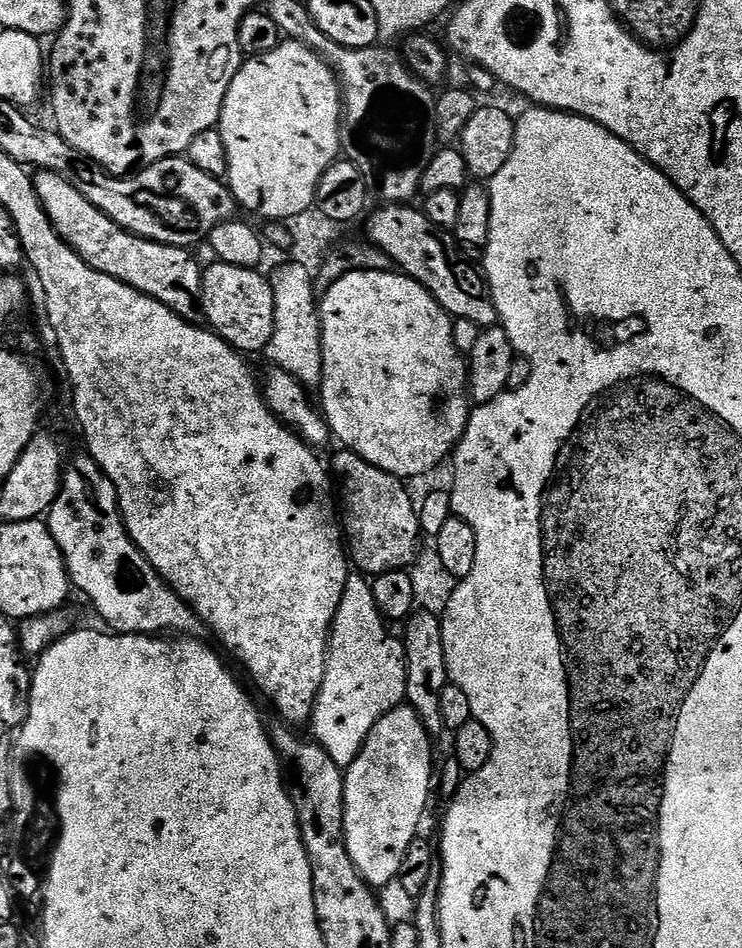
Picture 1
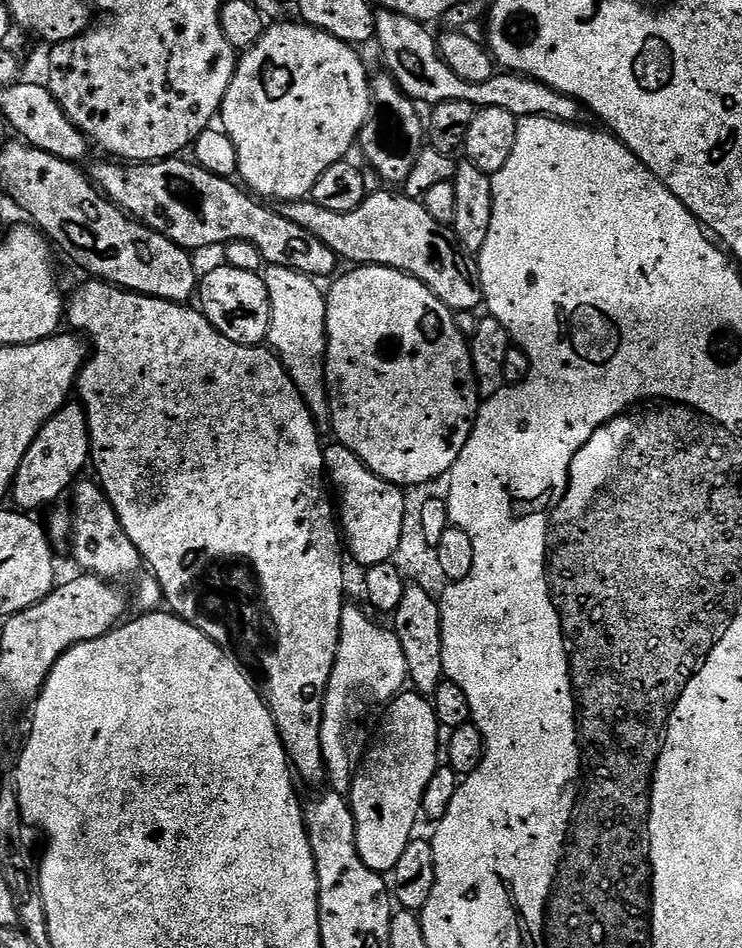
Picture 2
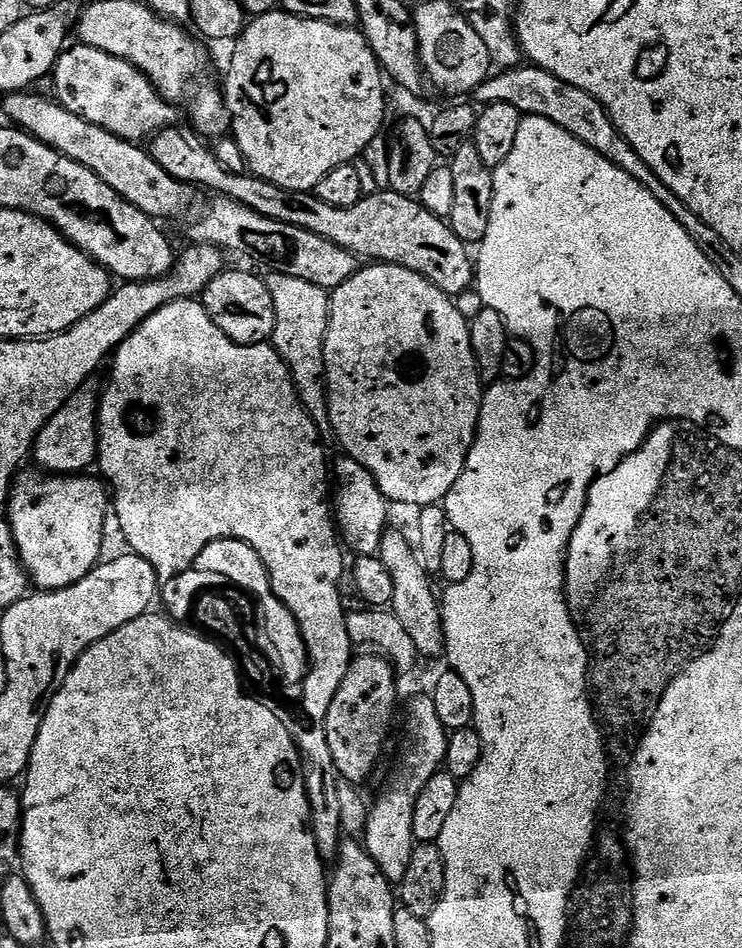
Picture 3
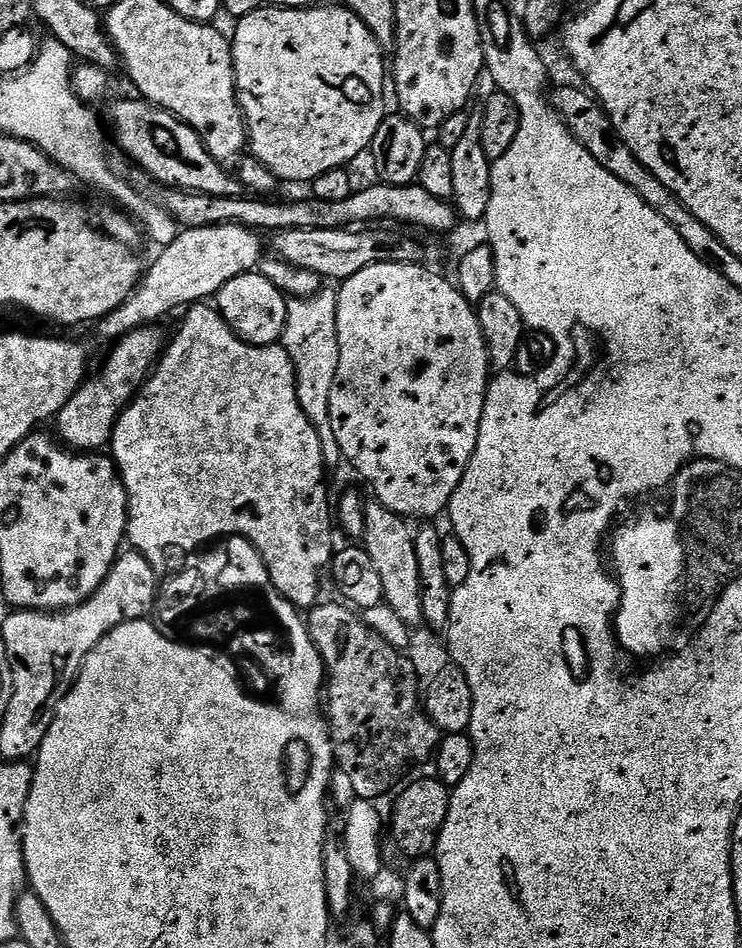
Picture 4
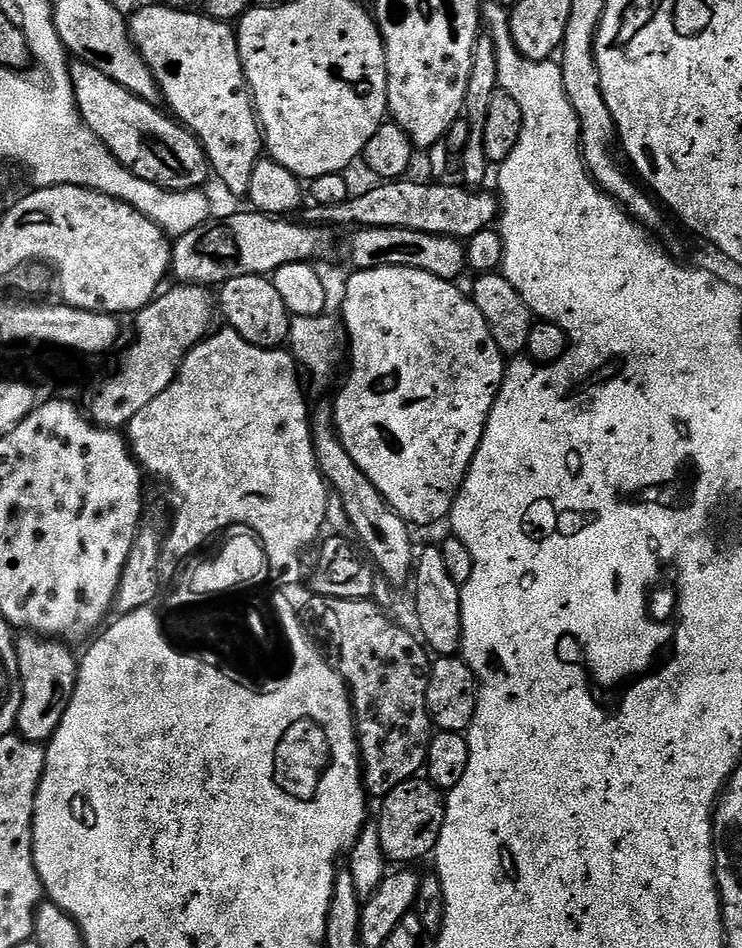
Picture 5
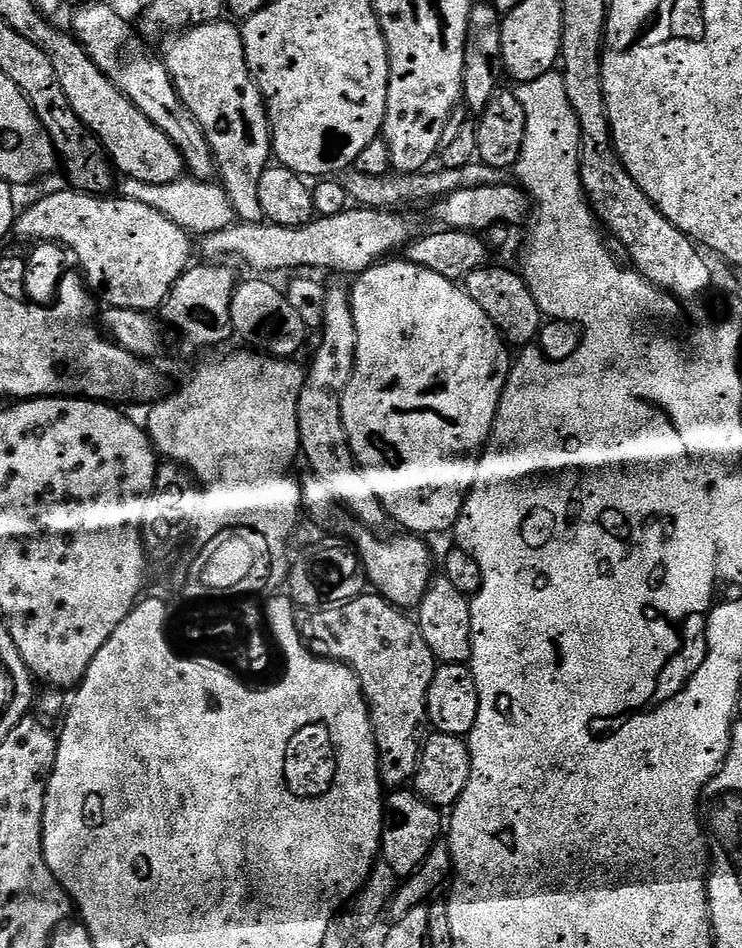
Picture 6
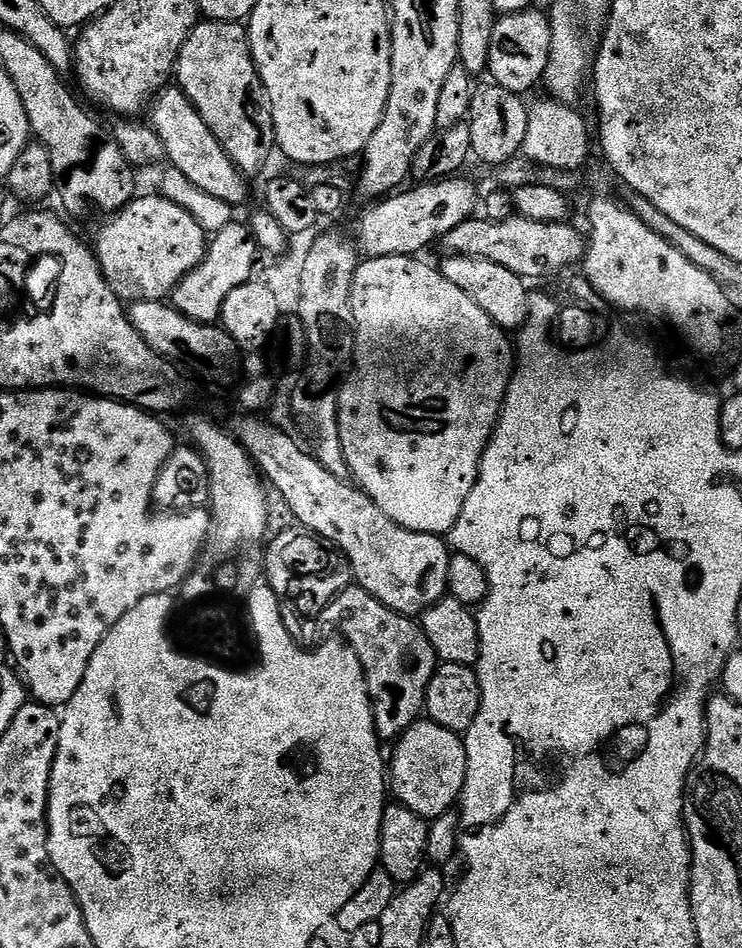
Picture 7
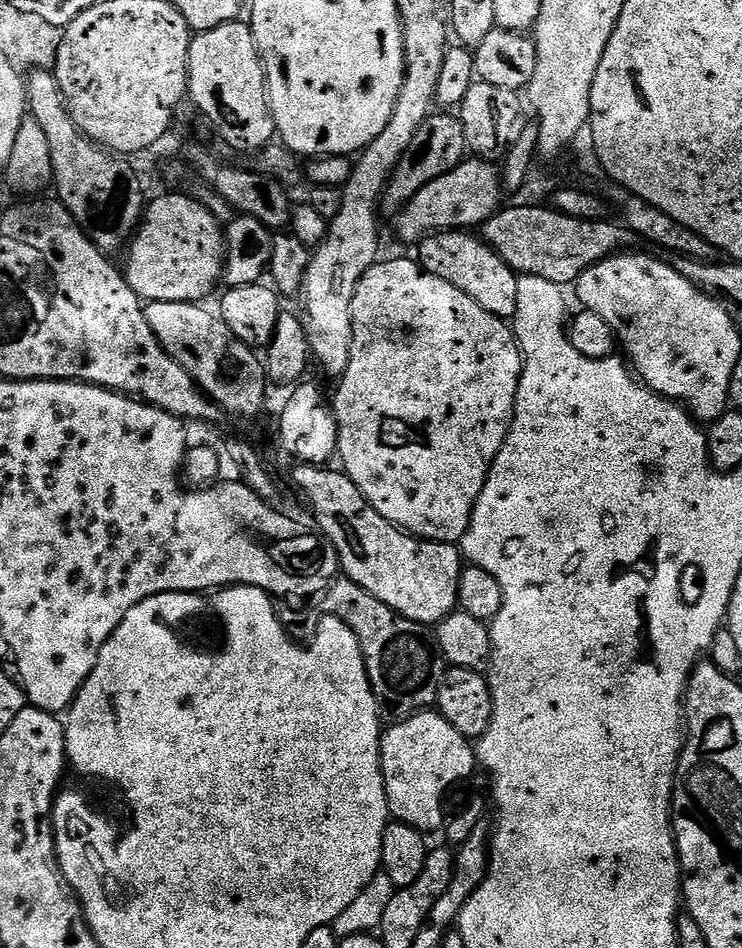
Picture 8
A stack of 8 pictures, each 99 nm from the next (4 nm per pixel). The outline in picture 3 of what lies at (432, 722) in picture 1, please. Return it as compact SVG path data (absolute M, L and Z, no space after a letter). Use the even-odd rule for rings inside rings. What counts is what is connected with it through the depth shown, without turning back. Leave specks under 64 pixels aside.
M393 530L384 533L378 551L382 566L390 572L390 579L394 584L394 598L390 610L402 622L406 634L410 638L412 648L424 656L445 655L443 618L441 616L441 601L432 593L433 577L422 566L417 551L402 535ZM420 651L420 652L419 652Z

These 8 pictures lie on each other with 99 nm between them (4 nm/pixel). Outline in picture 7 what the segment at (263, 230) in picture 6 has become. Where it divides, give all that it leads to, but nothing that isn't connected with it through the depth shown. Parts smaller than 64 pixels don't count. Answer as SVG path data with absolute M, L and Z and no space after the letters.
M445 178L435 182L424 182L420 188L409 192L397 191L381 199L364 216L364 225L360 228L358 248L365 257L374 256L416 256L423 248L435 245L454 226L473 219L478 212L476 188L468 180Z

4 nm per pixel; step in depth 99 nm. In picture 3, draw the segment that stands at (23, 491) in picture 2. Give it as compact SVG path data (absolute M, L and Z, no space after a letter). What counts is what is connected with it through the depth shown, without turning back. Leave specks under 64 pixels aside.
M95 383L84 384L55 414L46 422L46 426L36 436L32 445L31 459L36 459L35 467L48 474L75 476L89 471L88 468L98 460L98 417L100 415L100 396Z

